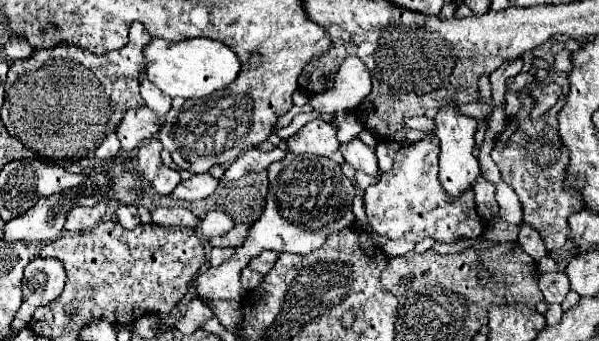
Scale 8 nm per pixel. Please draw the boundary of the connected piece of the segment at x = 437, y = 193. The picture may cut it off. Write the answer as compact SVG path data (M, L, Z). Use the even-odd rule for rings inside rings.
M427 135L425 139L397 151L393 169L383 173L377 185L365 189L365 215L373 233L385 235L389 239L405 239L411 243L419 243L425 237L453 243L457 239L479 239L485 233L485 221L475 209L473 189L459 197L447 195L439 181L437 161L439 143L435 135Z

